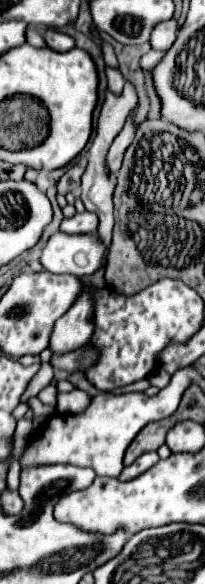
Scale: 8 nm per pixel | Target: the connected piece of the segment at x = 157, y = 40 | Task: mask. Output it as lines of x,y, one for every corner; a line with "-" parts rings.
167,20
159,26
155,26
153,34
151,34
151,48
153,50
169,50
171,44
175,42
177,36
177,20

